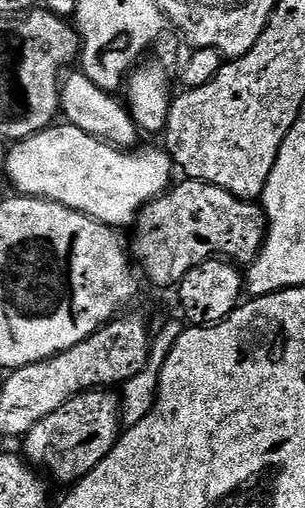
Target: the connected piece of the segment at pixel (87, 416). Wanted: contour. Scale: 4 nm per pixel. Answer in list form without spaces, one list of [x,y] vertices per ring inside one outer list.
[[[106,388],[85,390],[83,394],[78,394],[72,400],[68,400],[64,408],[56,408],[52,416],[44,416],[44,420],[40,420],[36,428],[29,430],[24,436],[24,443],[26,442],[24,457],[31,466],[47,475],[50,473],[56,481],[73,484],[79,482],[84,476],[88,476],[88,472],[92,472],[92,468],[96,468],[96,464],[100,464],[100,460],[104,460],[104,456],[112,452],[112,448],[120,437],[118,426],[120,427],[119,395]]]

